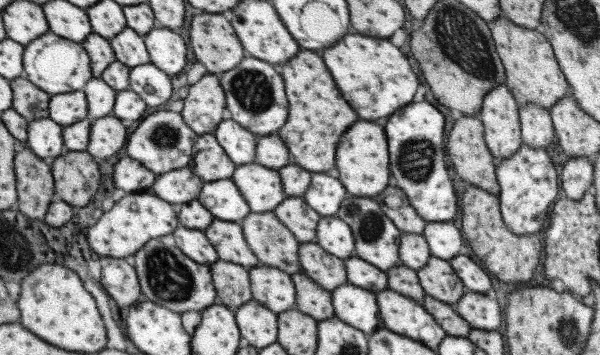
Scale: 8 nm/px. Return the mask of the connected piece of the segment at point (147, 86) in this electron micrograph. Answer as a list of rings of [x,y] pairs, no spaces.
[[[150,63],[130,68],[128,87],[148,107],[164,103],[172,89],[168,75]]]

